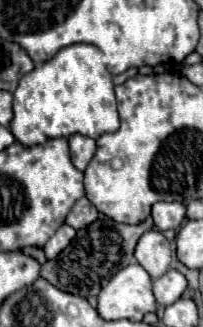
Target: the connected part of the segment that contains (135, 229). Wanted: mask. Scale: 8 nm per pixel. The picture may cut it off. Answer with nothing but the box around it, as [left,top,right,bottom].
[41,218,153,298]

